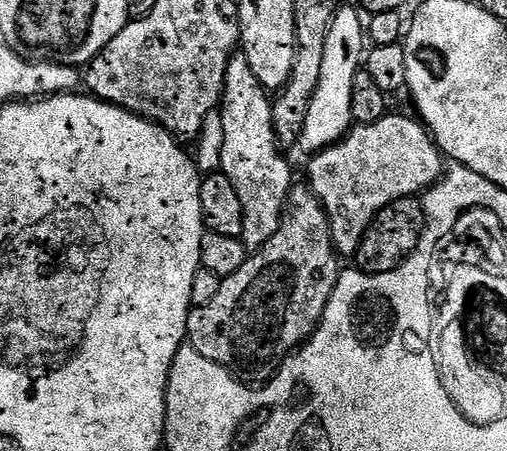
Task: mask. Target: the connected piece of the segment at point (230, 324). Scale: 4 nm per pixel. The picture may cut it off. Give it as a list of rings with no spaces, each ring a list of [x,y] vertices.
[[[298,183],[293,186],[286,200],[286,206],[282,209],[282,222],[276,231],[276,235],[272,235],[272,239],[268,239],[268,243],[264,243],[264,247],[253,250],[247,256],[244,267],[240,267],[240,271],[236,271],[236,275],[228,275],[222,278],[222,286],[220,291],[216,291],[216,296],[212,298],[206,305],[196,305],[191,308],[190,318],[188,318],[188,327],[186,328],[186,336],[188,343],[196,351],[200,351],[202,359],[212,359],[215,365],[224,365],[234,367],[237,361],[242,361],[242,369],[245,380],[250,383],[265,383],[278,372],[278,368],[282,366],[283,361],[298,348],[299,345],[306,344],[318,329],[318,322],[321,321],[324,311],[328,307],[328,299],[334,294],[334,288],[338,282],[338,274],[340,272],[340,254],[334,248],[334,240],[332,239],[332,231],[328,223],[328,215],[324,211],[322,204],[318,202],[318,197],[313,190],[305,184]]]

